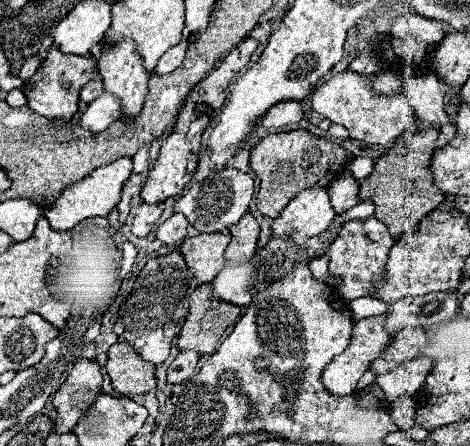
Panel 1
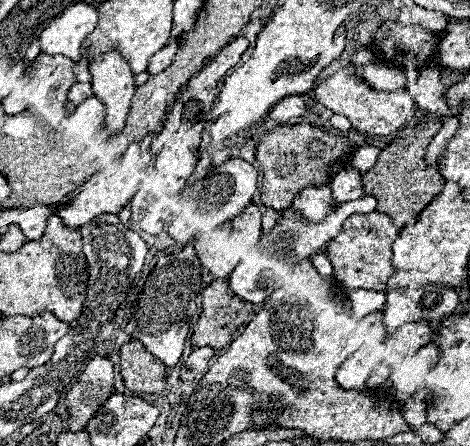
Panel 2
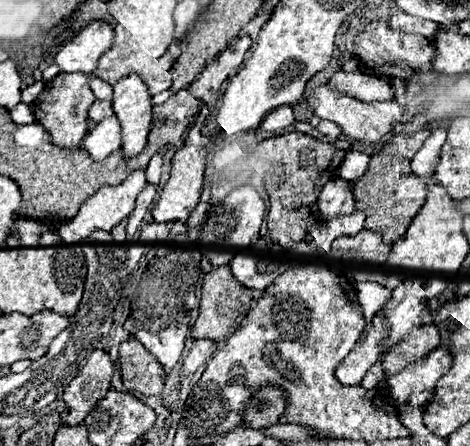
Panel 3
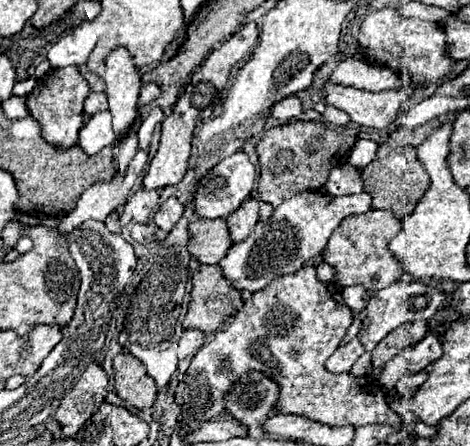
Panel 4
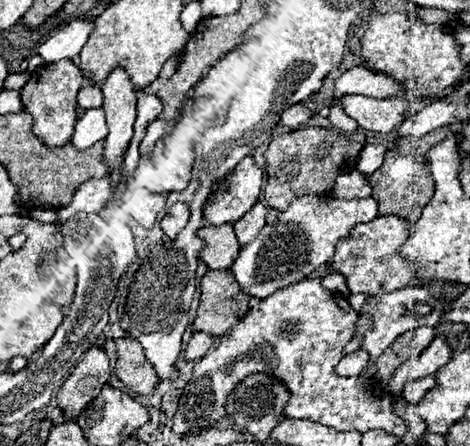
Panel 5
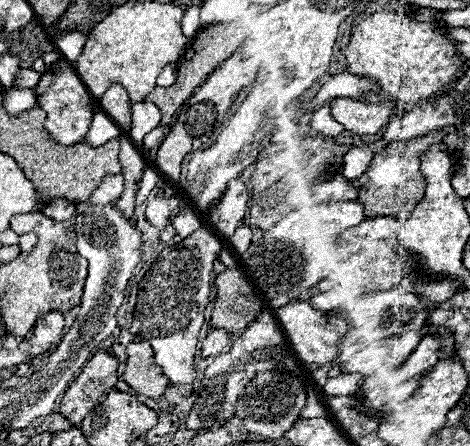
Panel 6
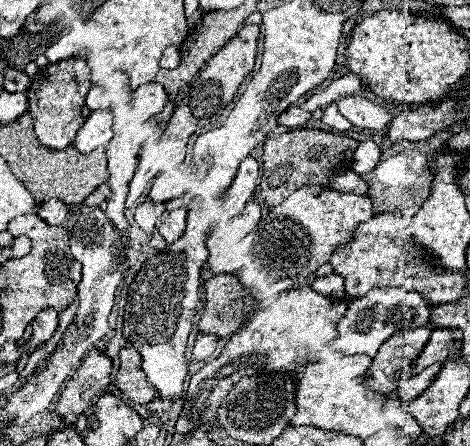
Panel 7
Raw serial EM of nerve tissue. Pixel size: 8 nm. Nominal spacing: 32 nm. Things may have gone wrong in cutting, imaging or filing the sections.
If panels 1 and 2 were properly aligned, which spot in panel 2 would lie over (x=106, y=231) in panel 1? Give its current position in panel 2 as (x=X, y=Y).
(x=118, y=230)

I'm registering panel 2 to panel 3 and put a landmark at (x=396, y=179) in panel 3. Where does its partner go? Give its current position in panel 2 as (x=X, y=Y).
(x=407, y=170)

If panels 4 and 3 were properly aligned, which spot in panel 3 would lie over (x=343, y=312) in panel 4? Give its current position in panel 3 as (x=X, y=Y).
(x=356, y=311)

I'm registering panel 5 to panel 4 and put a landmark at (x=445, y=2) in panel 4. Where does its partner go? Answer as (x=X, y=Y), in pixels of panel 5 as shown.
(x=452, y=8)

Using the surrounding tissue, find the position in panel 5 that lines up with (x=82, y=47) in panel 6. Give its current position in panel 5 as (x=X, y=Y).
(x=83, y=39)

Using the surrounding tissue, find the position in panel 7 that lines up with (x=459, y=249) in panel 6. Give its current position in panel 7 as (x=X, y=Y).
(x=462, y=249)

